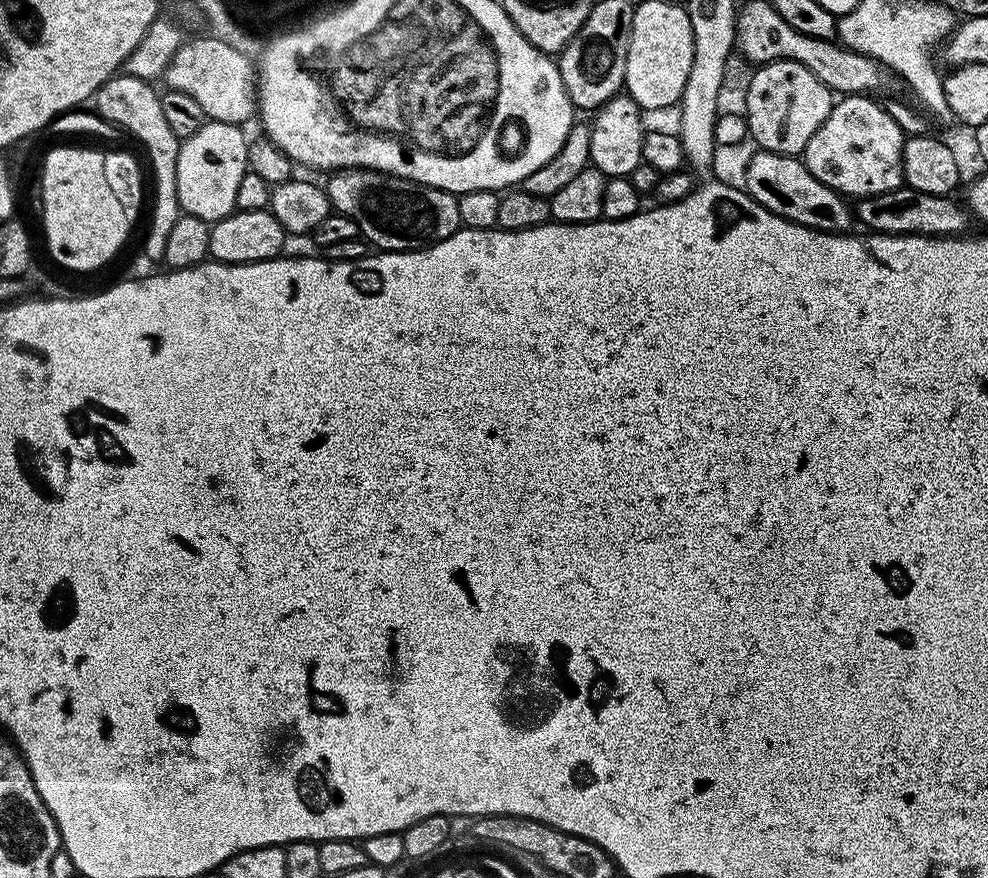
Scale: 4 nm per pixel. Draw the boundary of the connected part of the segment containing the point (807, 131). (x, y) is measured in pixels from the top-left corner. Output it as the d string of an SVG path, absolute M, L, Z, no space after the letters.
M775 60L753 72L756 73L748 84L742 107L742 115L747 120L747 135L766 152L780 152L783 156L803 153L818 126L822 126L832 113L833 92L797 60Z

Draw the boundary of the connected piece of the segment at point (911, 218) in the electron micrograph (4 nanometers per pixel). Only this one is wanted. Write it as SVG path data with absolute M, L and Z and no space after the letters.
M901 186L886 194L862 196L855 201L854 216L865 224L865 229L886 236L958 236L969 231L970 213L967 207L952 196L938 194L922 194L922 190L914 190Z

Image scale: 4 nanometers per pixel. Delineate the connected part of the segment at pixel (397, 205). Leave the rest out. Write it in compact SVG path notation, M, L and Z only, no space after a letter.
M345 168L333 171L329 176L332 177L329 178L328 184L326 183L326 191L333 209L358 225L360 236L372 244L377 244L377 249L386 252L415 252L450 238L462 227L457 197L441 188L416 184L412 180L403 180L400 176L390 176L387 172L370 168Z

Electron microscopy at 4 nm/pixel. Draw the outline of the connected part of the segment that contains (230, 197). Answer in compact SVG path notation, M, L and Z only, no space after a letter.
M205 122L195 134L187 137L181 143L180 153L176 159L176 189L181 213L215 222L237 211L238 186L242 183L244 173L249 171L249 141L244 140L244 136L240 132L242 132L241 129L234 124Z

